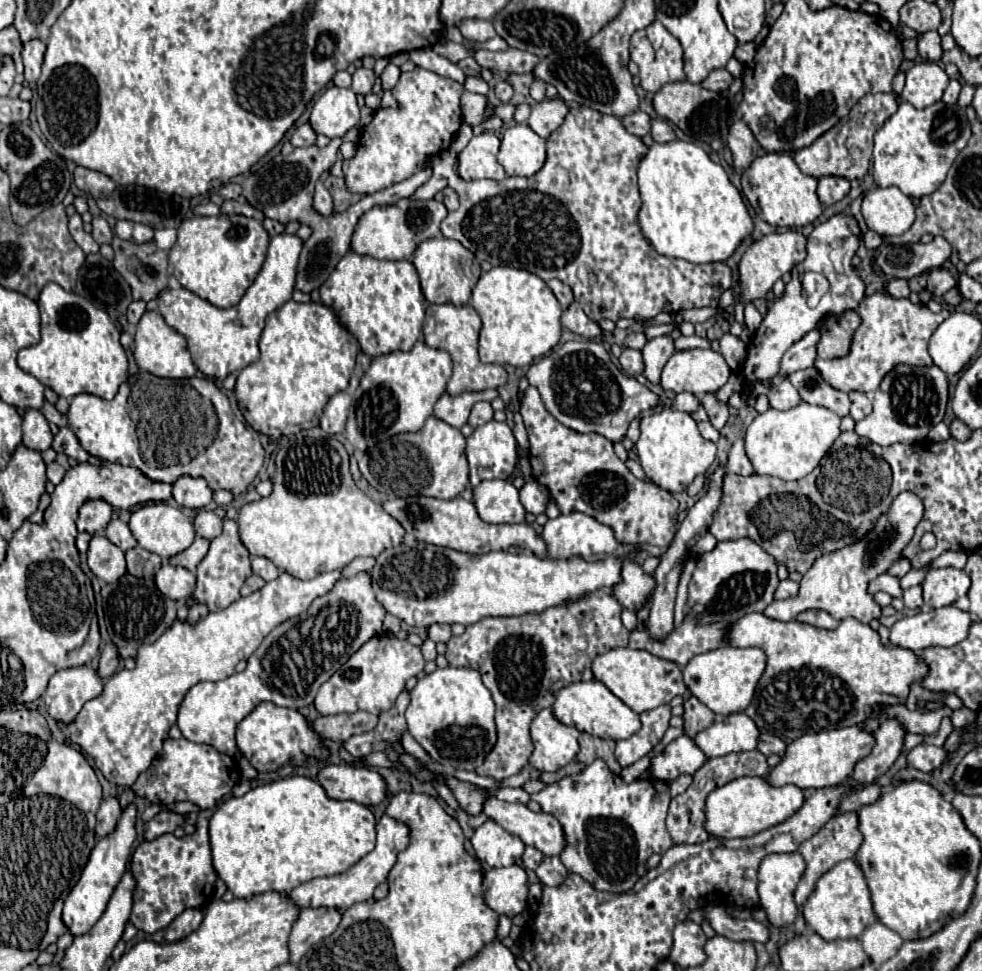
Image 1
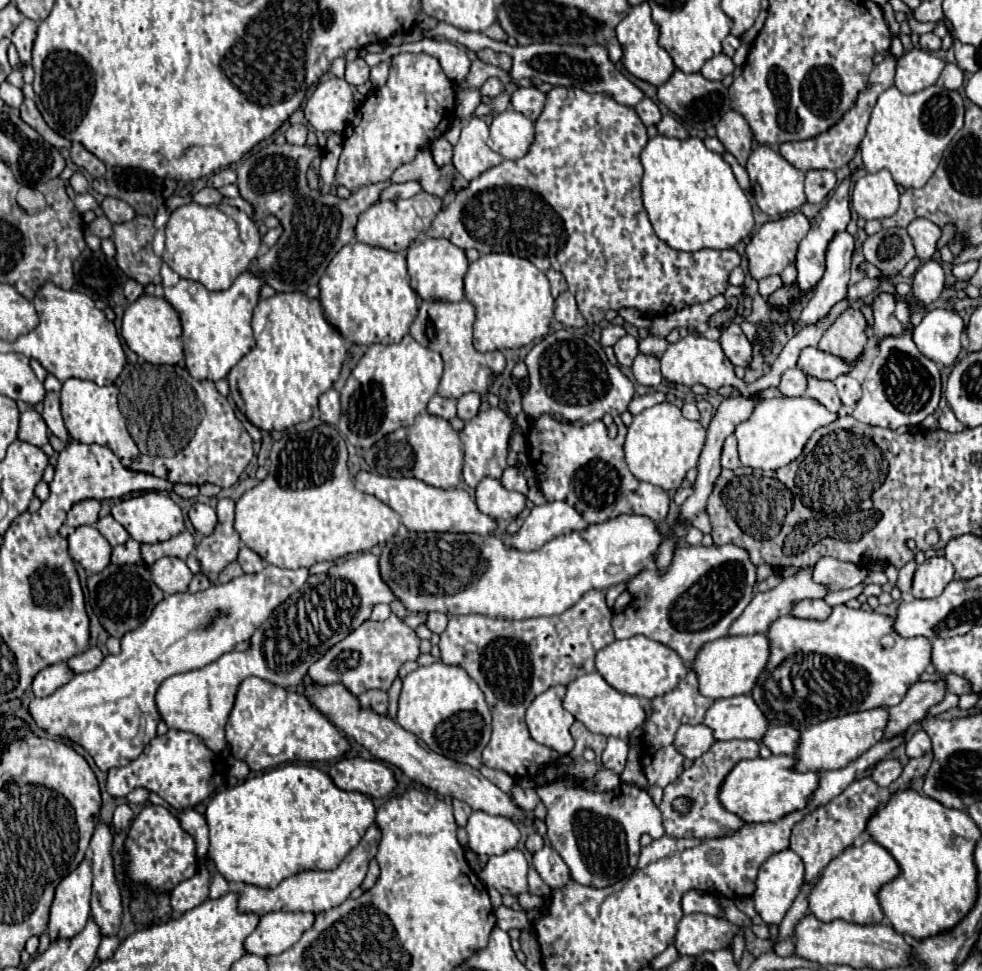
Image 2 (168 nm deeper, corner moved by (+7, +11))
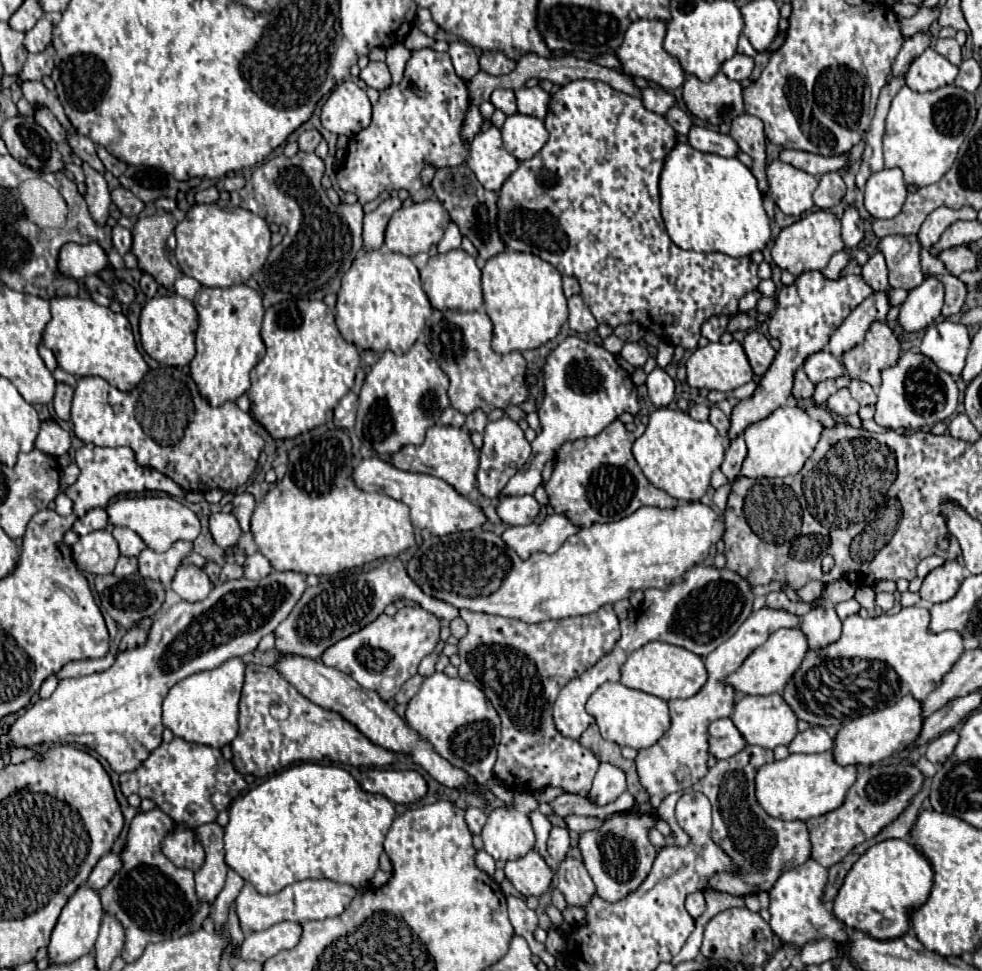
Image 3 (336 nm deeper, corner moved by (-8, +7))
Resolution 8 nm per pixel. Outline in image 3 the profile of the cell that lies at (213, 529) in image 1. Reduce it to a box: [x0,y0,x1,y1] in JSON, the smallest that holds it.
[209,513,241,547]

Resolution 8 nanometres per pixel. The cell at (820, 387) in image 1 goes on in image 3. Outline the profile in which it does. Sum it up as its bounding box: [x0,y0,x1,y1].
[827,387,859,417]

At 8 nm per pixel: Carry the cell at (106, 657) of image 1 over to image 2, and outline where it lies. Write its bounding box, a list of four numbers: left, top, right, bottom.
[66,647,102,673]

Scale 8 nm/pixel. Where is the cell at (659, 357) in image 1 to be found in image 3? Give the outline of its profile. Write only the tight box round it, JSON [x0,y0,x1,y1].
[647,367,675,407]

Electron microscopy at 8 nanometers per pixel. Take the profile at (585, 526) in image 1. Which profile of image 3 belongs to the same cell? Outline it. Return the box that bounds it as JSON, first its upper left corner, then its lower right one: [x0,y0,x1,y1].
[501,513,581,559]

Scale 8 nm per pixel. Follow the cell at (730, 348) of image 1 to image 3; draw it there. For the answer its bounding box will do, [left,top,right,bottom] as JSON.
[741,331,775,377]

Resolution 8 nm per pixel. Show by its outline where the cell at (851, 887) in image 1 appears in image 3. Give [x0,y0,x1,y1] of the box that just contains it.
[835,839,933,939]

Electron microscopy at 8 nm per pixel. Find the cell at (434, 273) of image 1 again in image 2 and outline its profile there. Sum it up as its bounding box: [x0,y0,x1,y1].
[406,239,468,303]

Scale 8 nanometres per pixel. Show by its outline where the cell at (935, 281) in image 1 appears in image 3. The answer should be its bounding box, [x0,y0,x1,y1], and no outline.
[899,277,945,331]

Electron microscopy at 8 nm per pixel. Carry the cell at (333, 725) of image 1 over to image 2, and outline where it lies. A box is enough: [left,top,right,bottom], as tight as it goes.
[360,689,388,715]

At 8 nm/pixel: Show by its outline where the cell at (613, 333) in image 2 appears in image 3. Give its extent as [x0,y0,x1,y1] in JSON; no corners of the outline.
[603,335,625,355]

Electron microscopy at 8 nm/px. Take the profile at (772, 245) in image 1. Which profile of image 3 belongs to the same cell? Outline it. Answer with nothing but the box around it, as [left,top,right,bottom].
[771,211,845,275]

